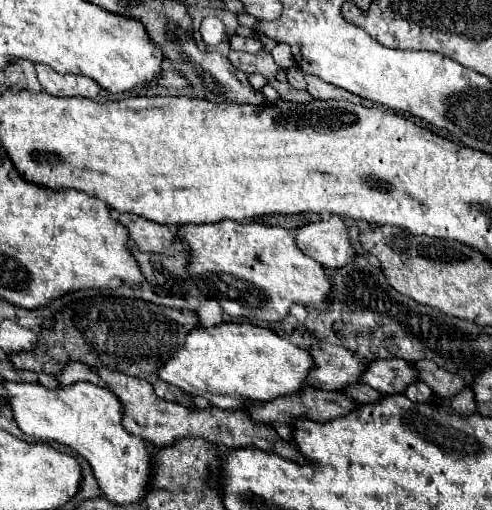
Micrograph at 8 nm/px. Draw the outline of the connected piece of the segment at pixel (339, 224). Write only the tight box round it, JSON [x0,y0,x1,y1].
[295,217,357,267]

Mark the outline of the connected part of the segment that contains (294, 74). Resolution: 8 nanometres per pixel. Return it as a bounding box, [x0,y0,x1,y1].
[287,67,307,89]

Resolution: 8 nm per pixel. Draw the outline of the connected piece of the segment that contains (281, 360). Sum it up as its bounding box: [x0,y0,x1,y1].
[159,323,313,409]

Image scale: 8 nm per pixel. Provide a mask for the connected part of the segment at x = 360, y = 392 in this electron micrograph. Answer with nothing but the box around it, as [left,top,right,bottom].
[345,383,381,403]

